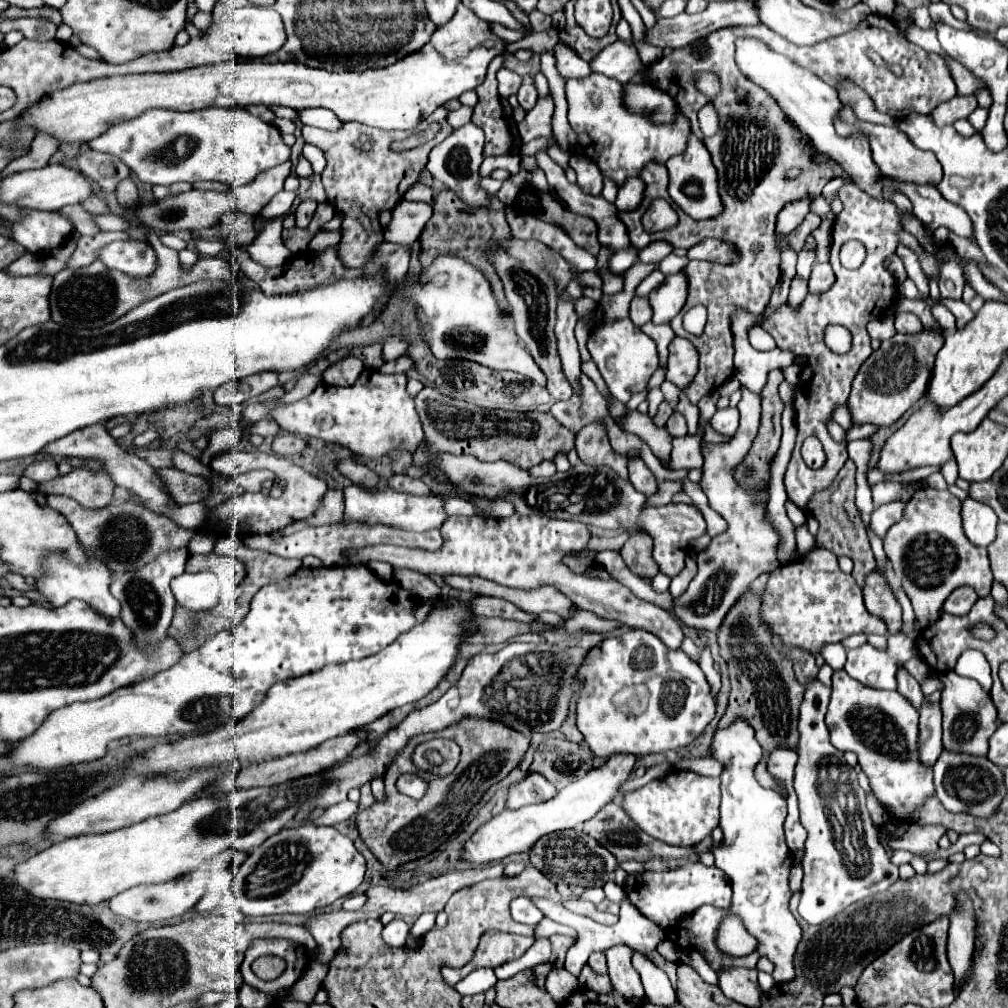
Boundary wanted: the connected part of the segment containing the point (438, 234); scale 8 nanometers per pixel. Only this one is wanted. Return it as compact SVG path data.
M444 189L444 191L440 191L434 197L434 205L432 207L434 207L434 213L432 213L430 221L426 223L422 235L420 235L420 243L422 243L420 263L422 263L422 267L428 267L436 255L454 253L454 255L470 261L472 265L480 267L484 271L484 275L490 279L492 289L494 289L494 295L500 299L502 305L508 307L506 297L504 297L504 291L502 291L502 283L496 277L492 265L488 263L488 257L484 255L484 247L488 247L488 243L494 243L494 241L500 241L500 239L510 237L510 227L508 227L506 217L504 217L503 203L500 203L496 196L492 196L490 207L474 209L474 207L462 203L456 197L456 193L452 193L450 189Z

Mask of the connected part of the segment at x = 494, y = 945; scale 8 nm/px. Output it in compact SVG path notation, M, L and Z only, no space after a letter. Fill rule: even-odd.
M488 931L488 933L484 933L480 937L480 945L478 945L472 961L468 961L462 969L444 967L442 975L450 985L454 985L474 969L480 969L480 967L494 969L494 967L498 967L498 965L502 965L506 961L522 957L533 942L534 938L522 937L522 935Z

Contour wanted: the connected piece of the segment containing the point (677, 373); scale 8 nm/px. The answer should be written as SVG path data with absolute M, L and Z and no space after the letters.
M674 337L668 351L670 351L670 357L668 357L666 379L672 381L680 391L684 391L684 385L688 385L688 381L698 371L696 347L684 337Z

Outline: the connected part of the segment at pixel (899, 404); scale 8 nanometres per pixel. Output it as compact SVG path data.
M926 327L920 333L896 333L892 339L884 341L880 349L864 361L852 383L852 393L848 399L852 421L856 425L874 423L880 427L888 427L894 421L898 421L926 393L932 375L932 365L936 353L940 351L940 345L944 345L944 331L934 331Z

